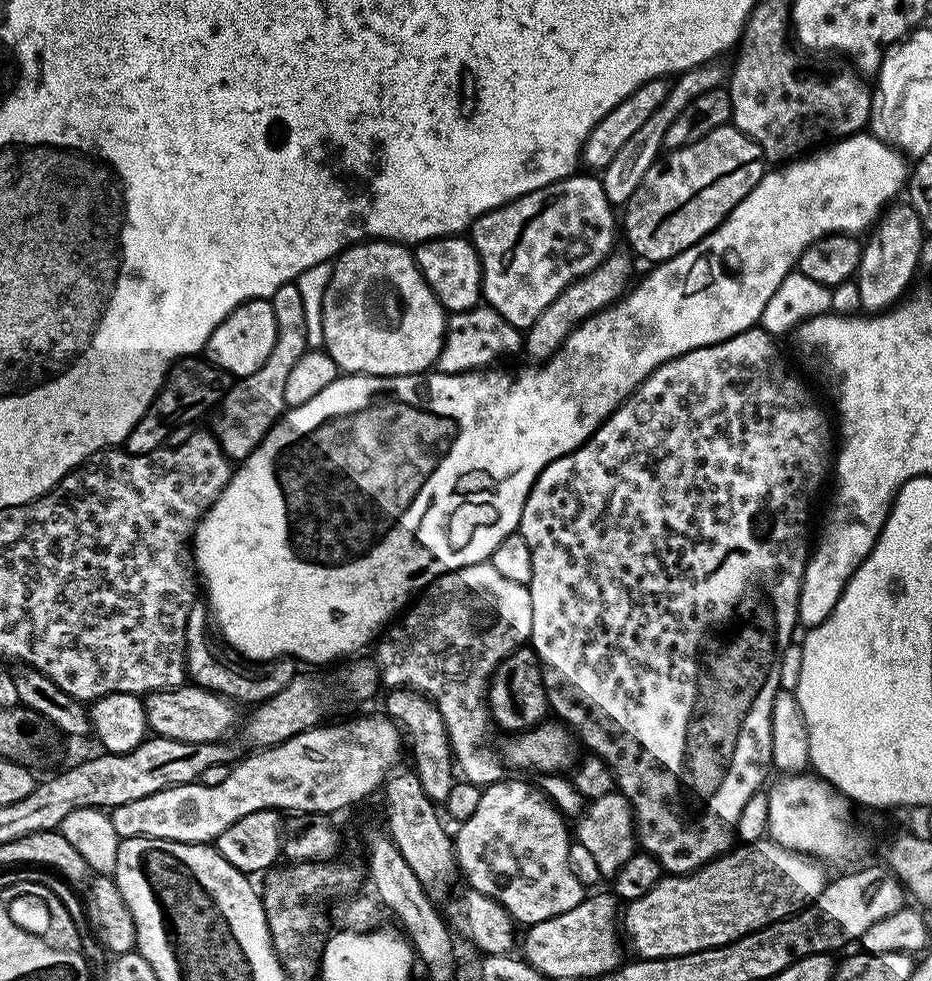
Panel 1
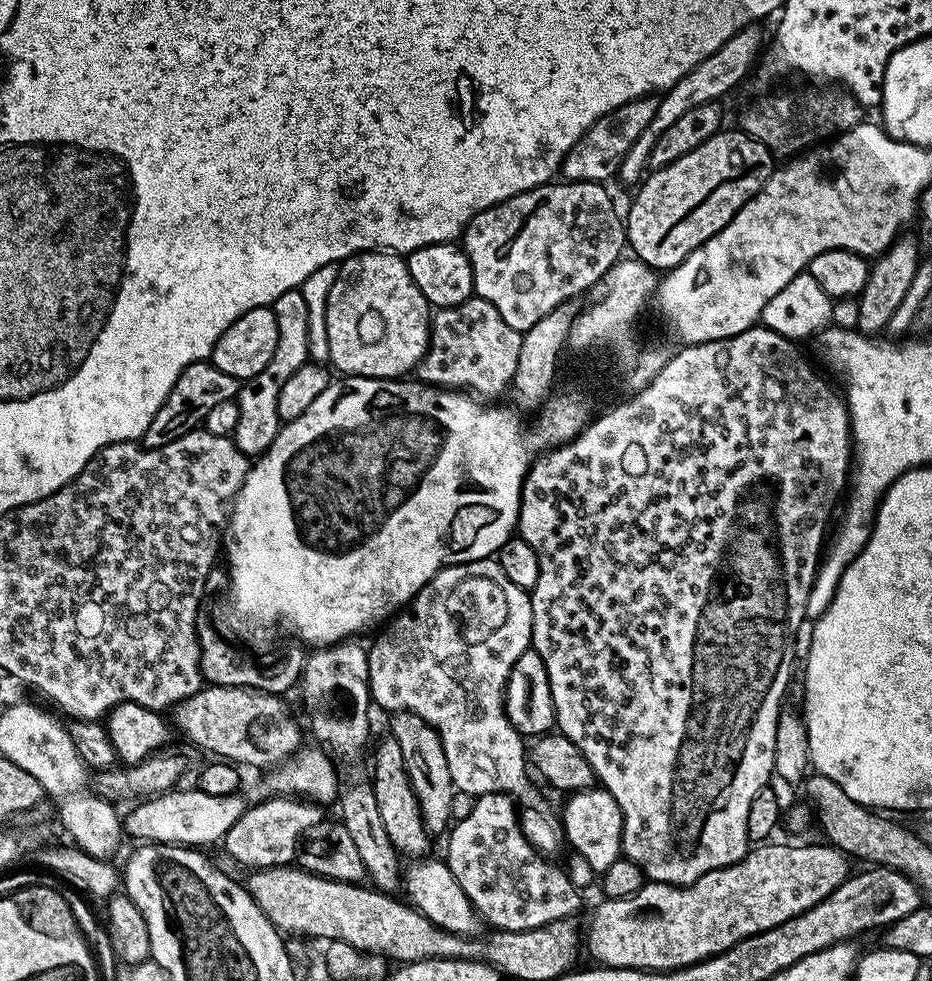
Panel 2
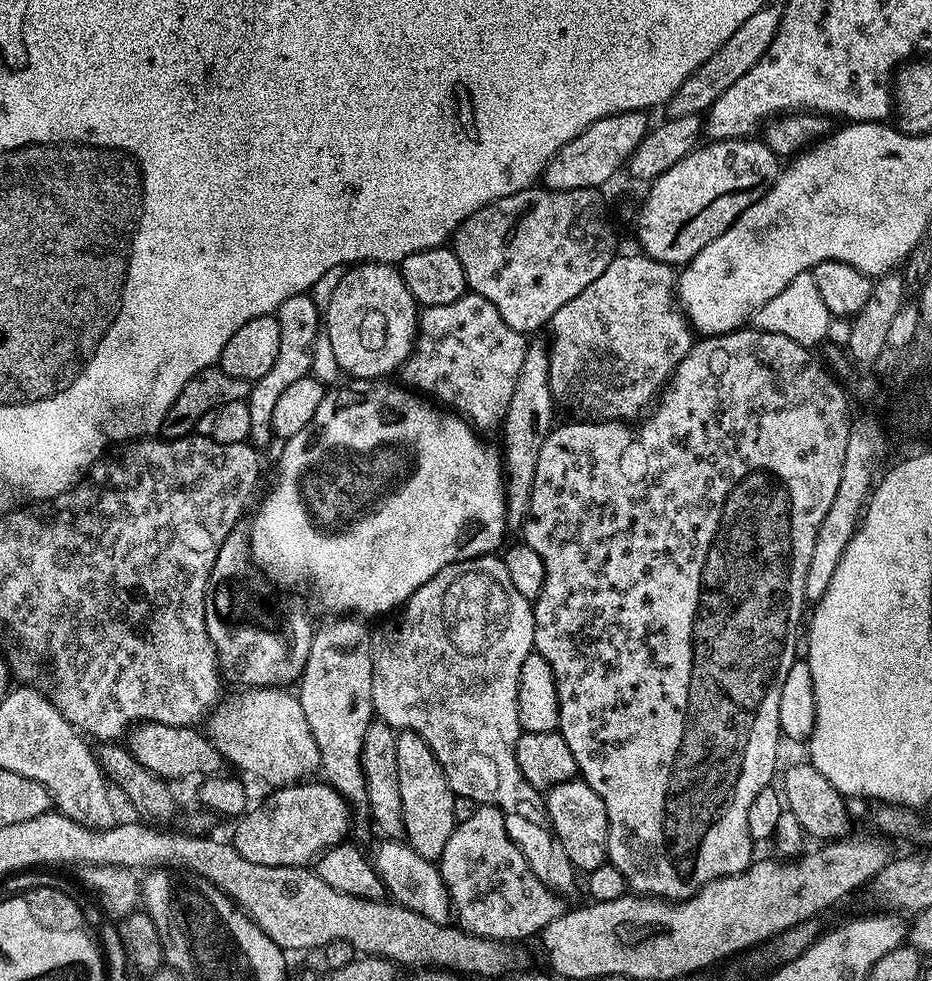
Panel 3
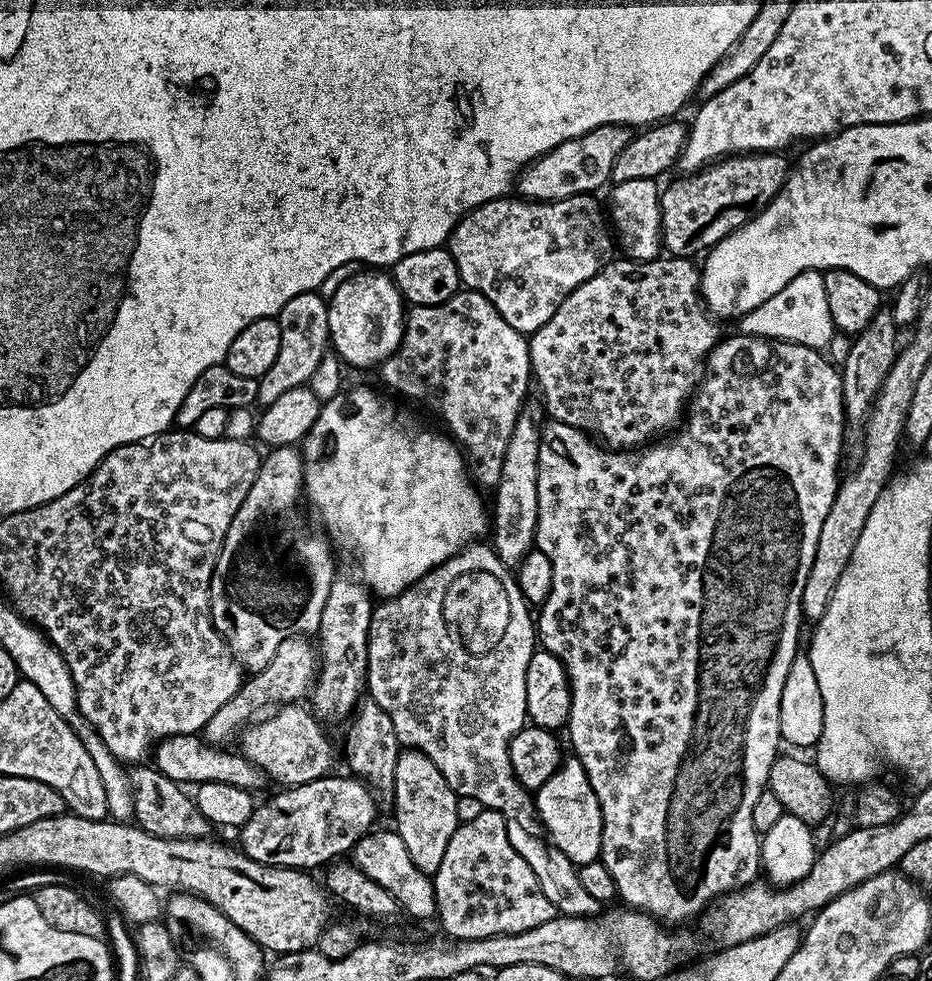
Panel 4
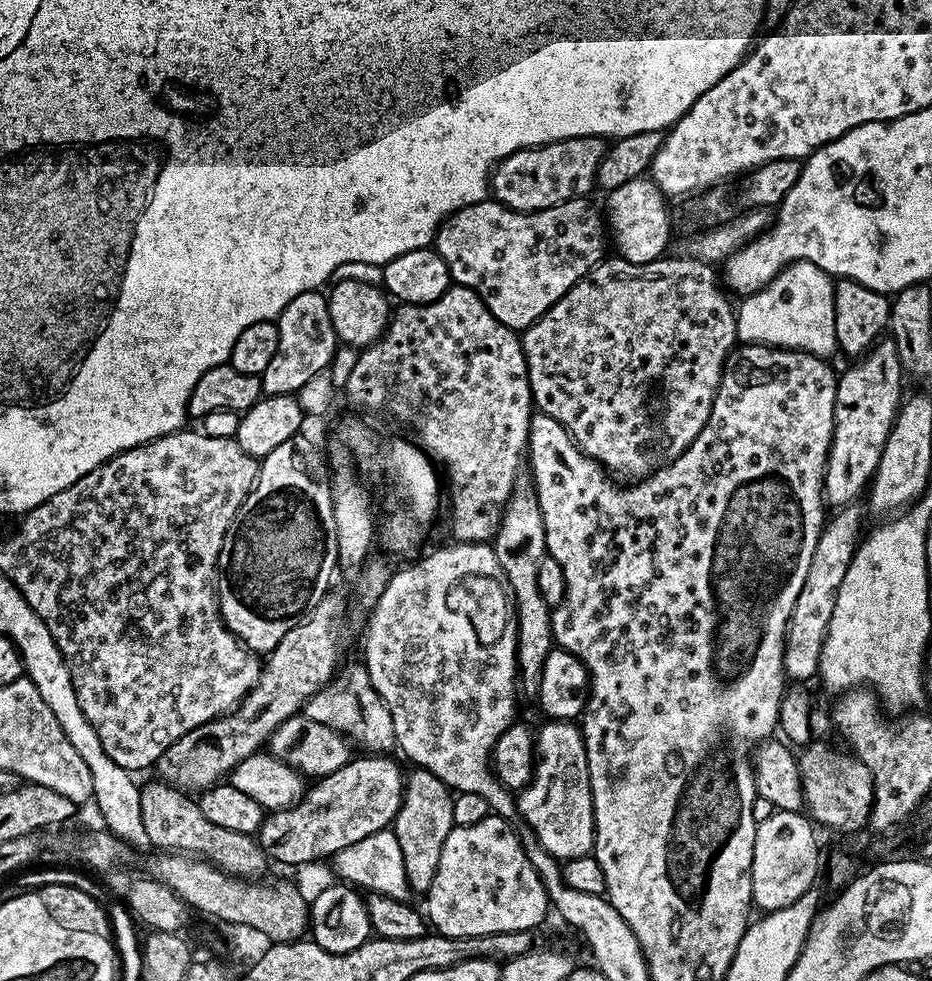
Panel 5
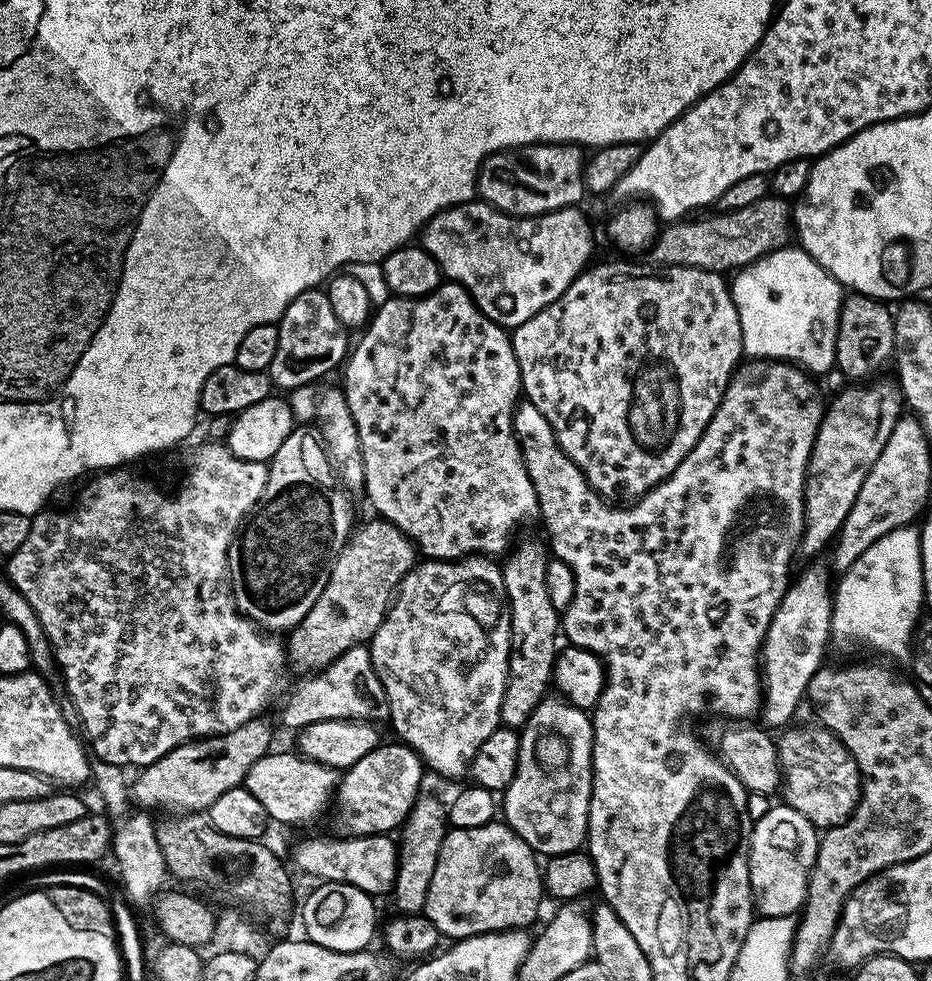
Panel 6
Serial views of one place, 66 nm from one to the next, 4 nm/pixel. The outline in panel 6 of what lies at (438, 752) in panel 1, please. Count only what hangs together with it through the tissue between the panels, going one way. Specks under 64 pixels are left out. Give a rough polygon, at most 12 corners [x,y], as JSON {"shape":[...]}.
{"shape":[[417,797],[399,833],[397,913],[423,913],[448,827],[438,797]]}

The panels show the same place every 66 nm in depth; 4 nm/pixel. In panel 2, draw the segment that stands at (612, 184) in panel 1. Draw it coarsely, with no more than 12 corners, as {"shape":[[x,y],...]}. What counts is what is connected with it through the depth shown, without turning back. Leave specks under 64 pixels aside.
{"shape":[[738,29],[659,97],[650,126],[622,158],[639,185],[656,139],[686,110],[719,101],[761,59],[764,32]]}

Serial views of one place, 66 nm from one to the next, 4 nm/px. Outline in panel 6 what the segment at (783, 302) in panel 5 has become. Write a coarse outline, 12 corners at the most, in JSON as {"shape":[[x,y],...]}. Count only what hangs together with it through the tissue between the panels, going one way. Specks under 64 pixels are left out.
{"shape":[[817,260],[735,273],[744,356],[825,374],[842,286]]}

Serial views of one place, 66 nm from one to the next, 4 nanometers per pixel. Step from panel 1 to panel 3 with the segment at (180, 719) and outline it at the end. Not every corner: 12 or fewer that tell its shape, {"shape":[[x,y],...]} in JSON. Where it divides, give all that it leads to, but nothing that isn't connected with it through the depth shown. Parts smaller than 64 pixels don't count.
{"shape":[[284,686],[225,695],[207,735],[272,784],[320,772],[302,702]]}

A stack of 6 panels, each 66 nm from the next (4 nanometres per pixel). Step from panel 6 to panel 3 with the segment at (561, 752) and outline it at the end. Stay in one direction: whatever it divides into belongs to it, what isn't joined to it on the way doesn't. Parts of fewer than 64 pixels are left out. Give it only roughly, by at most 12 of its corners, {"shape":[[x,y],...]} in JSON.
{"shape":[[583,779],[546,796],[559,847],[587,874],[606,863],[608,815]]}

